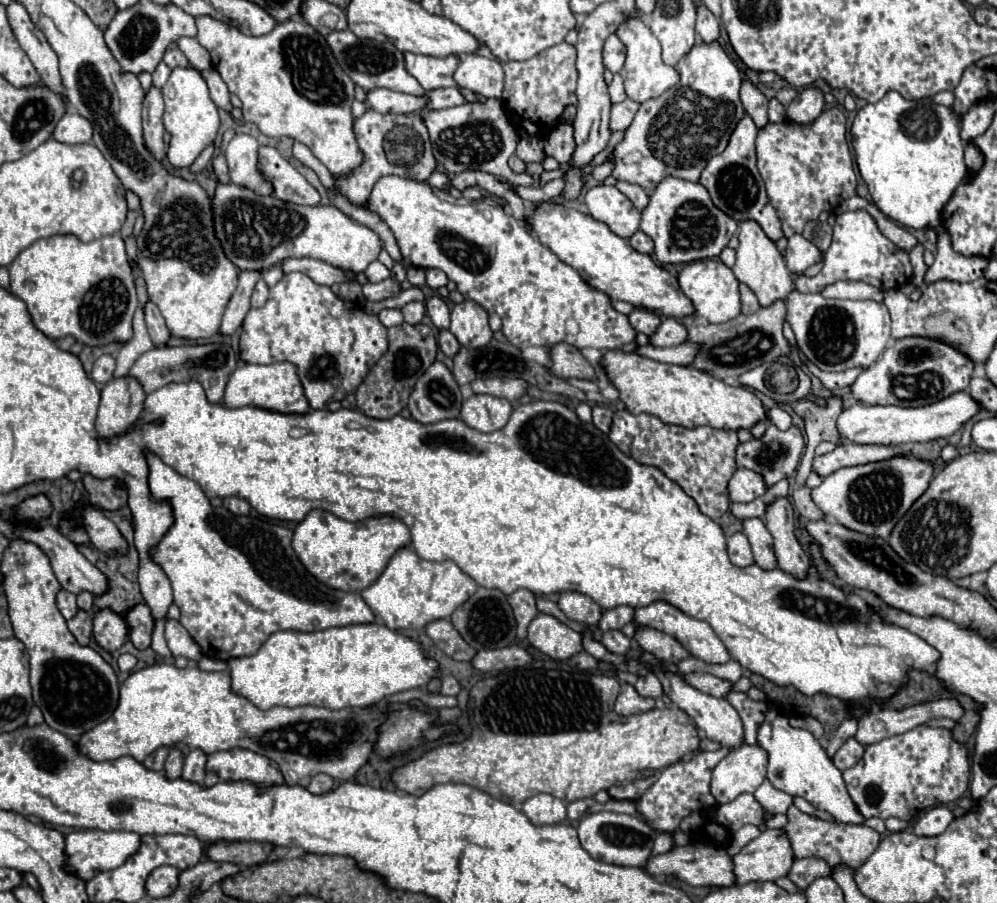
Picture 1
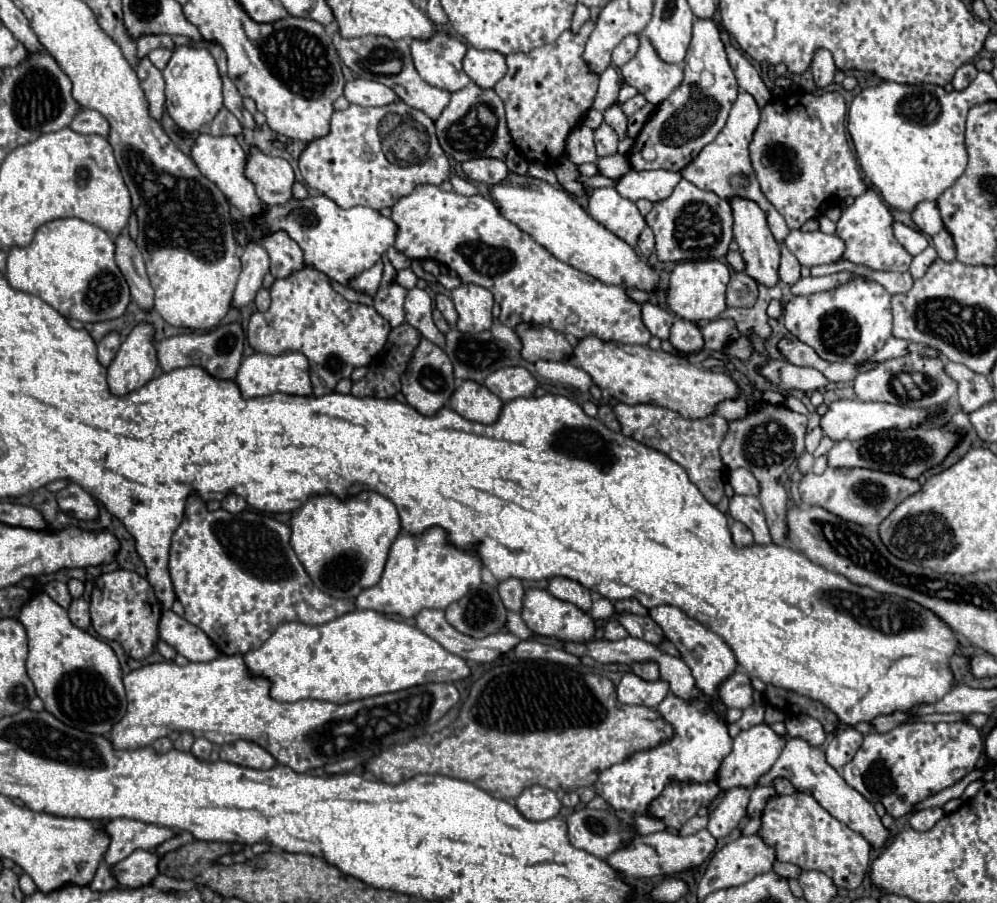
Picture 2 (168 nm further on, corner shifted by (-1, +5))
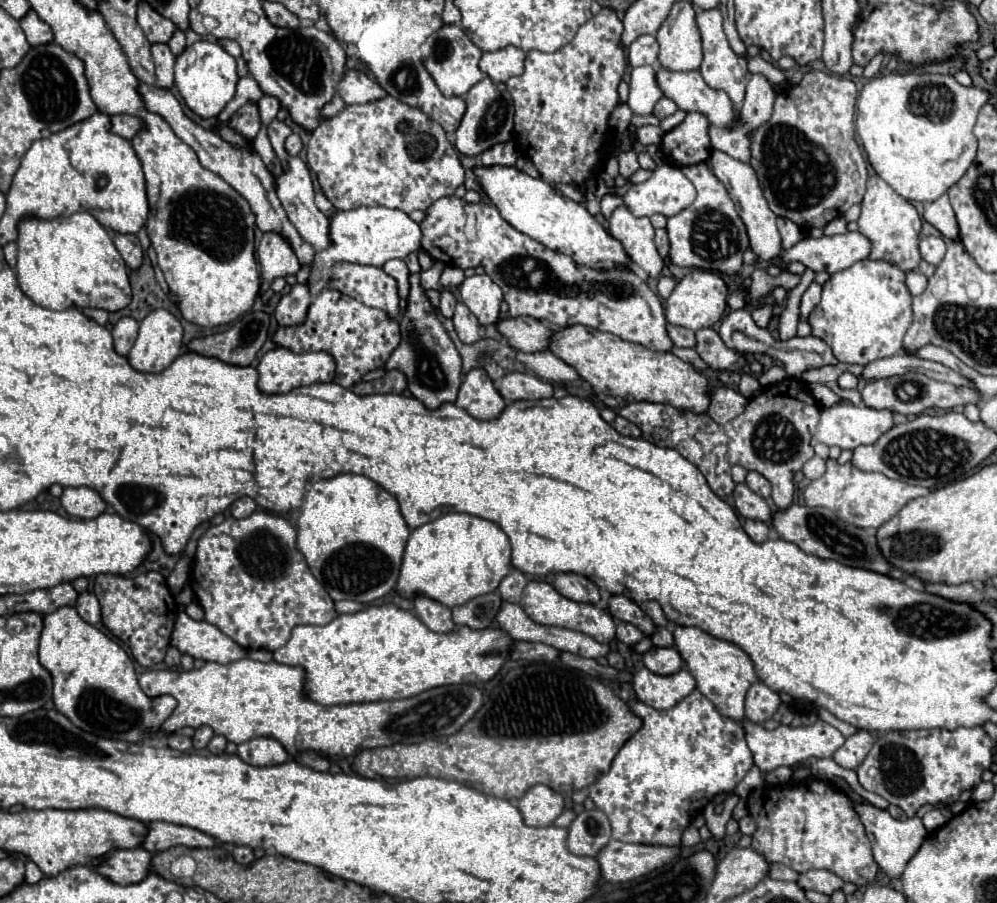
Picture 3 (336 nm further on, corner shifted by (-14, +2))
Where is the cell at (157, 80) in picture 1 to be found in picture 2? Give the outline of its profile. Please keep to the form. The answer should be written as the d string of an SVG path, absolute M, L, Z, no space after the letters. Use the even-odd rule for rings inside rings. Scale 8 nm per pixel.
M157 47L157 49L153 49L153 51L149 53L149 59L153 61L153 65L155 65L157 69L165 69L167 61L171 59L171 49L165 49L165 47Z

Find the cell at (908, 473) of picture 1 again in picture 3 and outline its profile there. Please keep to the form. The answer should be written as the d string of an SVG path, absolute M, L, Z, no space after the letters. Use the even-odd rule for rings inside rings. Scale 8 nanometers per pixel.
M828 460L826 466L826 474L806 486L806 506L824 506L828 510L834 510L840 518L846 518L846 522L860 528L880 528L884 522L894 518L910 500L926 496L930 492L928 488L904 484L878 472L860 472L856 468L850 468L850 464L840 466L836 460Z

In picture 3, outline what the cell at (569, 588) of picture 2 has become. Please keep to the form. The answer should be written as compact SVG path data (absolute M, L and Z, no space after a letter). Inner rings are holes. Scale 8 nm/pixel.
M558 574L554 580L554 588L562 596L566 596L574 602L598 604L598 600L600 600L598 586L590 578L580 576L580 574Z

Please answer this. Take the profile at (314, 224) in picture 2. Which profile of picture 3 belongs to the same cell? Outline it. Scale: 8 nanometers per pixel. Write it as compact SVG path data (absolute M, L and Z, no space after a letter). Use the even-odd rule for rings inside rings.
M360 206L354 210L340 210L330 216L330 246L316 254L316 262L308 266L306 278L316 268L332 268L338 262L356 262L382 268L388 260L408 256L420 246L420 226L408 218L402 210L390 210L384 206Z

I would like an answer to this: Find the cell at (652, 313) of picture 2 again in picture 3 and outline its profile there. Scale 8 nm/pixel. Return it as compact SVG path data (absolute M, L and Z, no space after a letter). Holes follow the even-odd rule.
M666 324L666 330L668 330L668 336L670 340L674 342L674 346L680 346L680 348L694 348L696 346L696 338L694 338L694 332L684 328L684 326L674 326L674 324Z

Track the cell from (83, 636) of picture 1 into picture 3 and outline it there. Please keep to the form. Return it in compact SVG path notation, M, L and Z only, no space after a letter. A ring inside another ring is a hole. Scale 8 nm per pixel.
M82 592L78 596L76 610L78 610L80 618L86 620L88 624L92 624L92 626L98 626L100 624L100 604L98 604L98 598L94 594Z

